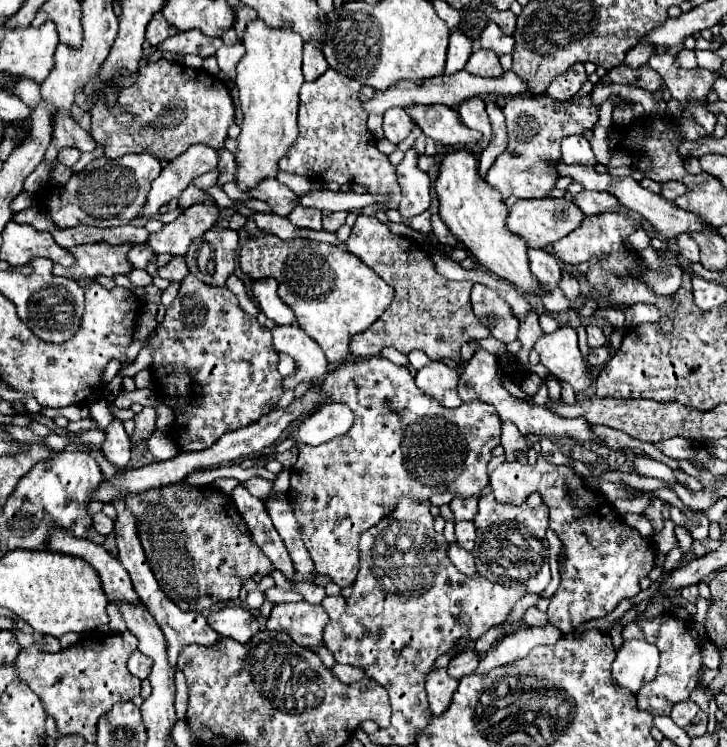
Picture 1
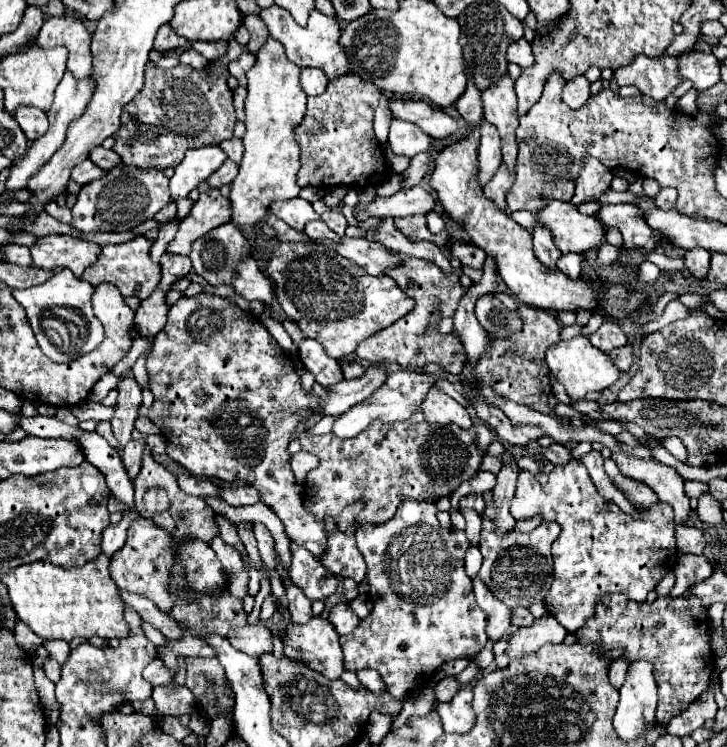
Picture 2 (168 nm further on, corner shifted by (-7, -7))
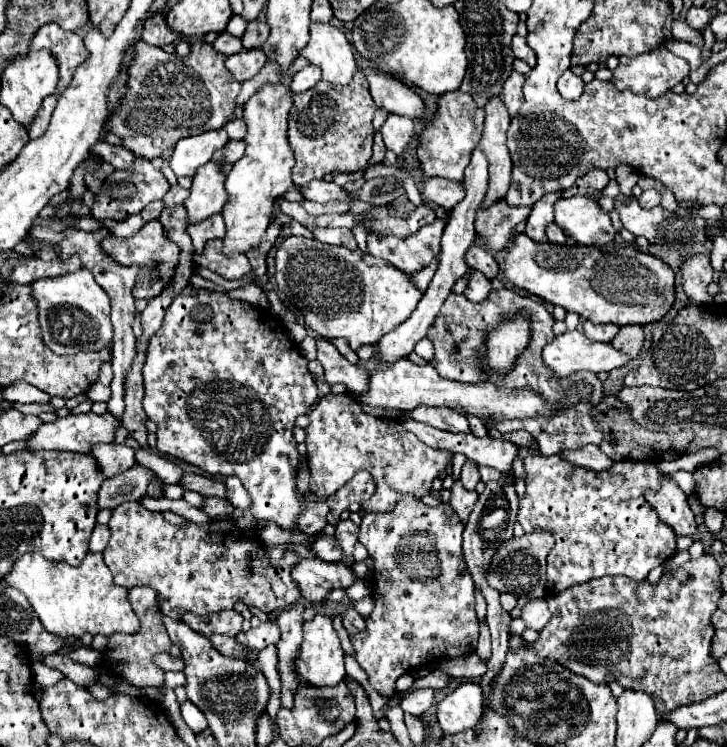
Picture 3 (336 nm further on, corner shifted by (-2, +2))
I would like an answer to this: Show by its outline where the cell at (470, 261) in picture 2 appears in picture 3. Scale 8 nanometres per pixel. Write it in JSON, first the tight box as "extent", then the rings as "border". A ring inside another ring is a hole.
{"extent":[466,245,498,279],"border":[[[472,245],[466,253],[466,263],[470,265],[470,269],[476,269],[476,271],[482,271],[488,279],[494,279],[498,275],[498,261],[488,253],[484,251],[480,245]]]}

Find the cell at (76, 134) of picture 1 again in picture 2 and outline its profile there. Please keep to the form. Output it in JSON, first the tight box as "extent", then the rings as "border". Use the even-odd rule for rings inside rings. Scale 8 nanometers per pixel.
{"extent":[89,146,121,170],"border":[[[95,146],[91,150],[91,154],[89,154],[89,160],[95,162],[103,170],[111,170],[111,166],[121,164],[121,158],[113,150],[105,150],[103,146]]]}

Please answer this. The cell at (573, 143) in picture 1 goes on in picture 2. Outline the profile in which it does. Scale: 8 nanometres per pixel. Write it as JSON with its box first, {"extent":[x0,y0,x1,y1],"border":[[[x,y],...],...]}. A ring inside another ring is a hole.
{"extent":[573,156,613,204],"border":[[[585,156],[583,158],[583,168],[575,180],[575,196],[573,204],[589,202],[591,198],[597,198],[609,188],[609,182],[613,178],[613,172],[607,170],[597,158]]]}

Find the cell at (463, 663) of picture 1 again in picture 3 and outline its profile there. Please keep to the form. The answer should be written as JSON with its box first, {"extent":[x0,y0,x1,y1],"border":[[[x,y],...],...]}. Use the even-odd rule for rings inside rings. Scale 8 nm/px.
{"extent":[400,689,434,717],"border":[[[420,689],[420,691],[414,691],[408,697],[404,697],[400,707],[402,707],[404,713],[420,717],[424,711],[430,709],[432,699],[434,699],[434,691],[432,689]]]}

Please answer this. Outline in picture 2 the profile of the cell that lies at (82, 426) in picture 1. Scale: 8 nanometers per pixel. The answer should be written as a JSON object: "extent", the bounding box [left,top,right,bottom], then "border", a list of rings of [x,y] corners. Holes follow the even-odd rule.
{"extent":[96,421,119,448],"border":[[[100,421],[97,428],[96,428],[96,432],[102,436],[103,438],[105,438],[107,440],[107,442],[114,448],[118,448],[119,447],[119,443],[117,442],[112,428],[111,428],[111,424],[109,421]]]}

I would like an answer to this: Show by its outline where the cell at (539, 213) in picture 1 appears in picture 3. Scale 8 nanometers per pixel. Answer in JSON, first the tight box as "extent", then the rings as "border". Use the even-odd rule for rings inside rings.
{"extent":[554,197,616,247],"border":[[[562,197],[556,201],[554,209],[558,227],[582,245],[600,247],[616,237],[614,227],[610,223],[610,215],[590,197]]]}

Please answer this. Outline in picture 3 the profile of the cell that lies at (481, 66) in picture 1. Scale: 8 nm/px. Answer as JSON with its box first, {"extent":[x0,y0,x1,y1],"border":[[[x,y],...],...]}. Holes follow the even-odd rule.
{"extent":[480,97,512,207],"border":[[[494,97],[486,107],[486,125],[484,125],[484,133],[480,139],[480,149],[482,153],[486,153],[486,159],[490,163],[488,173],[490,173],[490,181],[488,181],[488,193],[486,199],[482,203],[482,207],[490,207],[494,205],[494,201],[504,199],[508,187],[510,187],[510,177],[512,177],[512,161],[506,149],[506,131],[510,125],[510,117],[506,107],[502,105],[500,97]]]}

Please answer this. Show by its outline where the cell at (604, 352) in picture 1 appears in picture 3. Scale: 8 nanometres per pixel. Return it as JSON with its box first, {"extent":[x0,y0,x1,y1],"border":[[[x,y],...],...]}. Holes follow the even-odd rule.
{"extent":[612,325,644,359],"border":[[[640,325],[620,327],[620,331],[614,337],[612,345],[616,349],[620,349],[622,353],[628,353],[632,359],[636,359],[642,351],[642,345],[644,345],[644,329]]]}

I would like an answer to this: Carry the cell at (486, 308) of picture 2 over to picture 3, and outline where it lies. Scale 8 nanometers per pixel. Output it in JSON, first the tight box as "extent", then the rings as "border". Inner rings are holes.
{"extent":[464,271,490,303],"border":[[[472,271],[470,279],[468,279],[468,287],[464,291],[464,295],[468,297],[468,301],[472,303],[478,303],[478,301],[484,301],[490,293],[490,281],[484,277],[484,273],[478,273],[478,271]]]}

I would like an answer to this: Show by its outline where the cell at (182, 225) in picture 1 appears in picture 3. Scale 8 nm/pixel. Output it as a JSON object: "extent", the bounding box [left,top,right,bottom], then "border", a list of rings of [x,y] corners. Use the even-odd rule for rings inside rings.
{"extent":[184,161,228,223],"border":[[[208,161],[198,169],[192,179],[190,197],[184,201],[188,223],[198,223],[208,219],[214,213],[220,213],[224,203],[228,201],[228,191],[224,187],[226,175],[222,173],[222,165]]]}

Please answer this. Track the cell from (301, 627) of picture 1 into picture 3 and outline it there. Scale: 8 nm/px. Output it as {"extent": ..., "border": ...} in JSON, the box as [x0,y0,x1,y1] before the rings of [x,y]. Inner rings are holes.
{"extent":[298,613,346,687],"border":[[[318,613],[310,623],[304,623],[304,643],[302,643],[302,657],[298,659],[298,675],[304,685],[314,685],[314,687],[334,687],[344,679],[346,675],[344,651],[340,647],[340,639],[328,615]]]}

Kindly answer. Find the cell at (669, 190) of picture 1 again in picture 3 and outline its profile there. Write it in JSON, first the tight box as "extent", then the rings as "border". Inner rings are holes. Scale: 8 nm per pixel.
{"extent":[638,189,660,209],"border":[[[648,189],[638,197],[638,205],[644,207],[644,209],[652,209],[658,203],[660,203],[660,193],[654,191],[654,189]]]}

